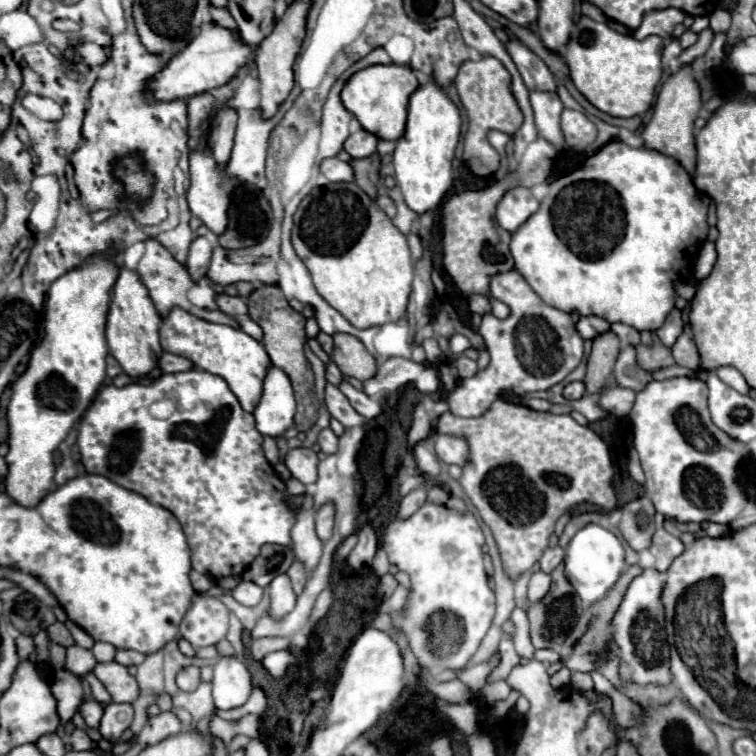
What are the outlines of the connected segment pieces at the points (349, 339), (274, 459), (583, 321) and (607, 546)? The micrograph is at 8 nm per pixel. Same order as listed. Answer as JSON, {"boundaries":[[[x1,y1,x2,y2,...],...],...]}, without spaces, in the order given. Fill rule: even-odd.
{"boundaries":[[[336,333,334,337,334,353,332,361,340,367,346,377,356,377,366,381,376,373,376,359,366,351,366,347,352,335]],[[264,437,262,447,264,447,264,453,266,453,266,459,268,459,272,465,276,465,276,463,280,461,280,453,278,453,278,447,276,447,276,439]],[[588,315,588,317,580,317,578,323,576,323,576,329,578,333,584,337,584,339,592,339,604,331,610,329,610,323,602,317,596,317,596,315]],[[594,523,582,527,566,547,566,557,564,557,566,577,580,595,580,599,586,603,600,601,612,589,612,585,618,581,622,573,622,565,624,565,624,547,620,539,608,529]]]}

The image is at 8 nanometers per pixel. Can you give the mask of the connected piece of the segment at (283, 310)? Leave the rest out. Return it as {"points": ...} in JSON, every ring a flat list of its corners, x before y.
{"points":[[252,297,252,301,248,301,248,311,250,317,262,327,264,331,264,347,266,353,270,355,272,363,280,369,284,369,284,373,290,377,292,387,294,387,294,395,296,395,296,403,298,403,298,413,294,417,296,421,296,429,298,431,306,431,310,425,314,425,316,421,316,395,314,395,314,385,312,385,312,371,310,365,304,357,304,343,306,343,306,319,296,313,292,307,288,309,286,301,258,301]]}

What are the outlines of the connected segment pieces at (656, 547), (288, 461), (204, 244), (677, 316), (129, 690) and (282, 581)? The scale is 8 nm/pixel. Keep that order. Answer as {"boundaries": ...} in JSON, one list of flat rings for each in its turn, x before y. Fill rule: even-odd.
{"boundaries":[[[658,529,652,537,652,545,650,545,650,553,654,555,656,559,656,569,658,571,668,571,668,567,672,565,672,561,682,555,686,549,686,545,670,535,666,529]],[[298,447,290,449,284,457,284,465,292,473,294,479,298,479,304,485,310,485,316,481,316,467,318,467,318,457,312,449]],[[196,237,190,245,190,253,188,253,188,261,186,261,186,269,194,281,198,281,200,277,206,275,210,257,212,257,210,241,206,237]],[[674,307,674,309,668,313,664,325,662,325,660,329,656,329,656,335,660,337,660,341,662,341,666,347,672,347,672,345,676,343,678,335,682,333,682,327,684,327,684,323,682,323,682,313,680,313,680,309]],[[116,661,98,663,92,671,112,695,114,703,132,703,138,697,136,679,128,673,128,669]],[[286,573,274,577,272,583,268,585,268,591,270,591,270,615,272,617,280,619,294,609,296,593,292,591,292,585]]]}

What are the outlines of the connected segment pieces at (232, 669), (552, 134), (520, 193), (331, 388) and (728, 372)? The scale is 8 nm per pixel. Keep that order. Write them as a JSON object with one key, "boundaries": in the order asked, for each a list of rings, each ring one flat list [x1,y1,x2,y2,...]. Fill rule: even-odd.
{"boundaries":[[[220,657,214,665,212,695,218,709,234,709,246,703,252,693,250,671,236,657]],[[530,91,530,103,536,117,538,133,548,139,556,149,564,147,564,135,560,131,562,101,554,91]],[[514,187,506,191,502,201,496,207,496,221,502,229,514,233,532,213,540,207,538,199,528,187]],[[332,383,326,385,326,407,334,419,338,419,344,427,354,427,362,425,364,417,354,411,350,401,340,393,340,389]],[[718,367,718,369,716,369,716,375,718,375,726,385,730,385,732,389,736,389,738,393,748,395,750,387,748,387,748,383,744,381,744,377,742,377,742,373,740,373,738,369,734,369,734,367]]]}

